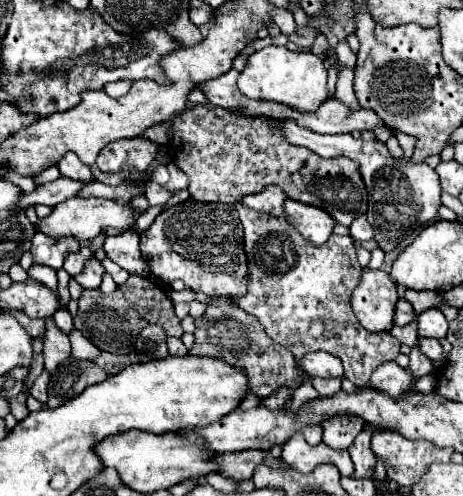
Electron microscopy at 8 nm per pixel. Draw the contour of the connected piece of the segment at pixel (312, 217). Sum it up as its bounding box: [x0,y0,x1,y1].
[285,202,333,246]

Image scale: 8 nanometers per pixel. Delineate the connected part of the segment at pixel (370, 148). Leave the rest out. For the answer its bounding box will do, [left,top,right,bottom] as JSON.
[277,120,441,252]

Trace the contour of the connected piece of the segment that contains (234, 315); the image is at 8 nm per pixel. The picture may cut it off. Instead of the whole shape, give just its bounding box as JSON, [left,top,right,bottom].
[189,304,299,398]

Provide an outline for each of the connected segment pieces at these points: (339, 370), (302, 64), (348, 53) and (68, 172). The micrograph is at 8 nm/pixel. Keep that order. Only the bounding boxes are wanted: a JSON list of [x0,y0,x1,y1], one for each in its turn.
[[301,352,343,378],[237,46,327,112],[335,40,357,69],[57,154,95,184]]

